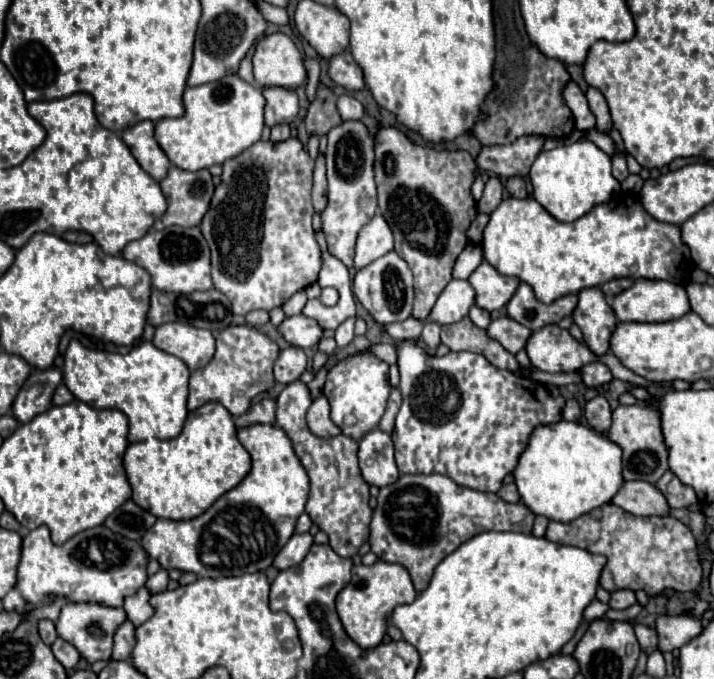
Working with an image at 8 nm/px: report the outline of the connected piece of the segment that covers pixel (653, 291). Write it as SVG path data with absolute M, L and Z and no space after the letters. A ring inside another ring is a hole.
M636 280L632 288L620 292L612 300L614 314L620 322L670 322L678 320L690 312L690 302L686 288L682 284L666 282L666 280Z

